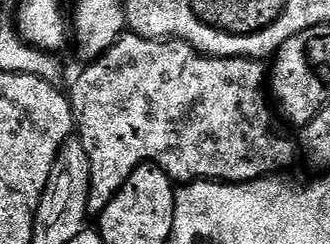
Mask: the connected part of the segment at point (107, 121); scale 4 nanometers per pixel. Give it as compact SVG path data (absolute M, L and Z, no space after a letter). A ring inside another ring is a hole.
M124 34L119 37L119 41L114 44L109 51L104 54L104 56L99 57L98 60L88 63L86 66L87 69L80 74L79 77L75 80L75 85L72 88L69 88L69 99L71 102L71 109L73 114L77 117L77 132L83 141L85 146L85 154L89 154L89 166L91 167L91 189L89 190L89 206L87 207L88 213L98 214L105 210L105 206L109 206L109 202L117 193L121 190L121 186L128 180L129 177L133 174L133 170L137 170L141 167L142 164L158 164L160 168L163 168L167 171L168 176L171 177L172 181L175 182L194 182L196 180L214 180L216 182L222 182L225 184L248 184L254 180L261 180L267 177L270 177L272 174L278 173L275 172L278 168L287 168L295 160L295 155L300 155L301 148L298 143L295 144L286 136L283 132L278 132L275 129L275 120L277 121L276 113L273 111L272 101L268 96L269 88L269 68L262 59L259 58L244 58L241 56L208 56L202 52L198 52L195 47L191 44L186 44L183 40L150 40L144 36L136 36L134 34Z

